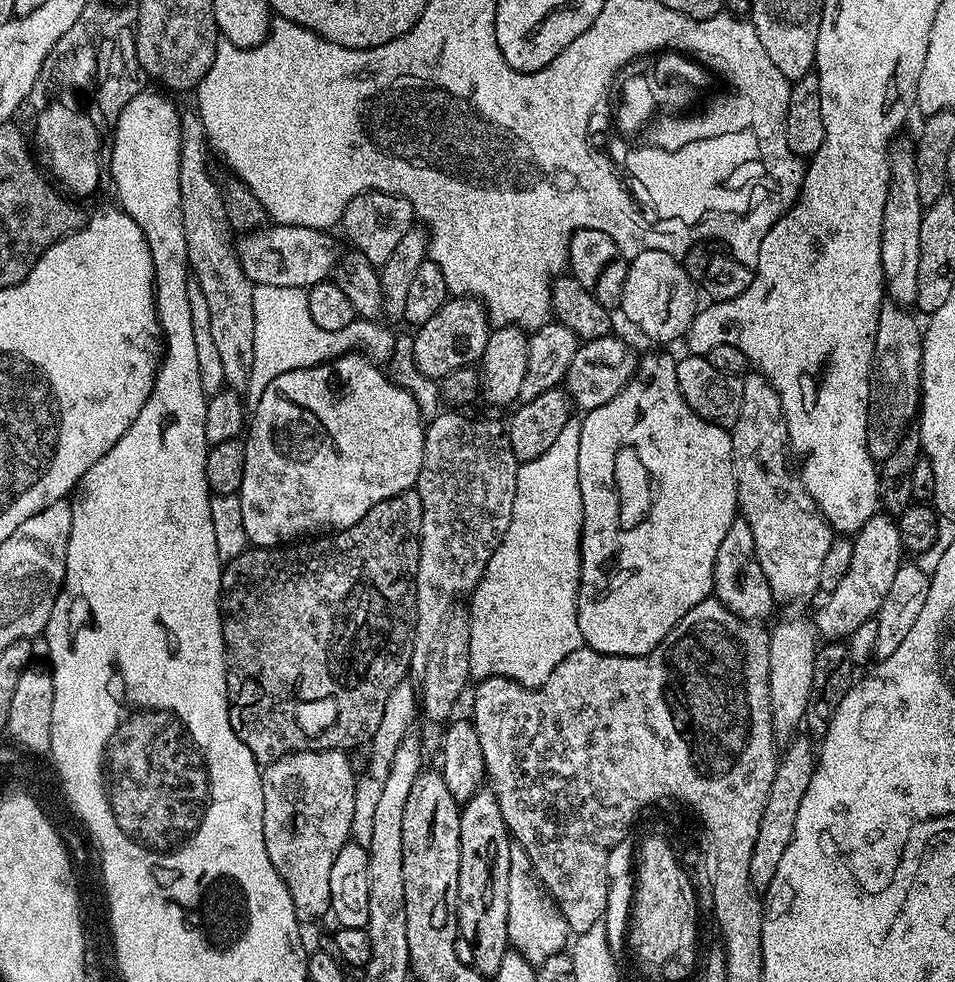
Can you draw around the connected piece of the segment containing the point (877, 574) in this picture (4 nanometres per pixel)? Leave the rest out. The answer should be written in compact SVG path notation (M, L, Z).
M888 514L872 516L870 522L866 522L866 526L855 533L852 545L854 558L850 558L850 570L846 570L846 578L842 578L838 590L827 593L825 600L828 601L814 615L817 633L828 642L847 641L848 636L854 634L858 626L862 626L862 622L875 617L882 602L886 602L890 582L894 582L894 574L898 574L905 555L896 520Z

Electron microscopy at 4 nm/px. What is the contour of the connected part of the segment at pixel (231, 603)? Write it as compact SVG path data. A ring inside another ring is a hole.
M409 490L386 498L382 502L378 502L378 506L374 506L365 514L358 522L354 522L354 526L343 528L335 534L324 534L319 538L309 539L307 542L296 542L291 546L281 546L279 548L258 548L249 547L242 554L238 554L238 558L227 561L223 565L220 573L220 617L222 618L222 634L224 635L224 661L228 669L226 670L226 686L228 687L228 713L230 714L230 726L234 730L234 734L238 734L238 738L242 738L242 742L250 754L256 759L256 763L263 766L272 764L278 758L289 756L292 752L321 752L322 750L330 750L338 748L341 750L353 750L359 744L367 745L371 741L372 735L378 730L378 722L382 722L382 714L386 710L386 702L390 698L390 694L399 684L405 683L406 677L409 675L412 666L412 644L415 642L415 622L416 622L416 596L415 582L418 578L418 564L420 552L420 527L423 522L423 506L422 500L416 490Z

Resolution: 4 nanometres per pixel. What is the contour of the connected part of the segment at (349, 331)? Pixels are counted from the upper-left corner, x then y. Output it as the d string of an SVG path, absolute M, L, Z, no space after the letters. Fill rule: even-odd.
M262 286L253 287L254 324L258 324L262 334L274 334L276 338L268 340L300 340L300 356L324 356L328 360L336 360L340 356L359 354L380 366L388 366L394 354L397 333L383 328L376 320L357 318L342 330L322 330L314 317L310 315L310 302L305 289L294 286Z

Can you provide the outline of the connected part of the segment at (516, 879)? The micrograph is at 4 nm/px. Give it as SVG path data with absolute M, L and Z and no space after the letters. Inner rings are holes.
M513 843L510 850L510 890L506 894L506 902L508 943L522 954L522 958L526 958L526 962L538 966L546 962L546 958L554 958L554 954L565 951L570 940L566 918L562 918L562 910L537 878L526 850L517 843Z

